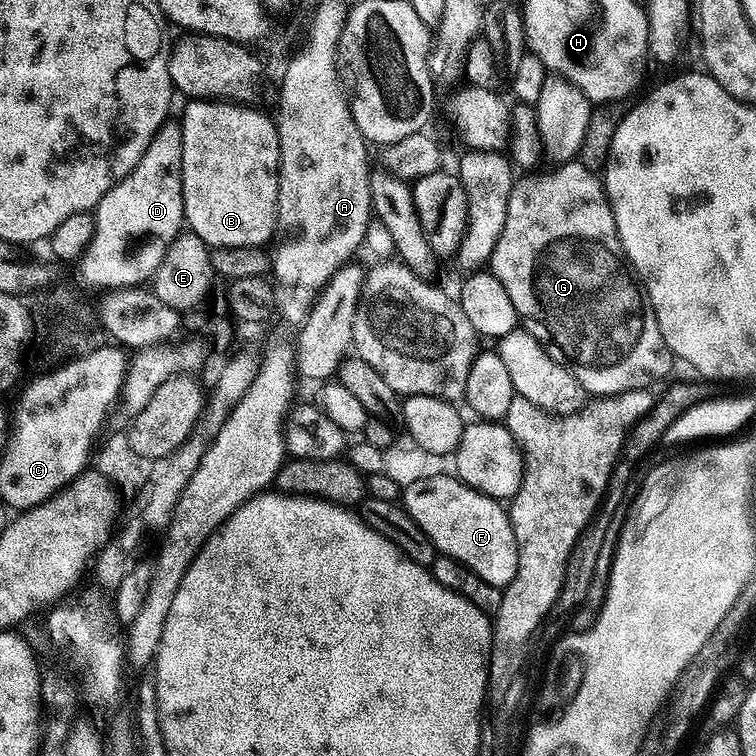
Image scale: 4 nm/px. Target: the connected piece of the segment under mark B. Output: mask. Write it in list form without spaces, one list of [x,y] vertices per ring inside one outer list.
[[[189,99],[184,117],[178,120],[182,130],[182,202],[185,225],[212,248],[267,245],[276,234],[278,214],[278,178],[280,145],[276,121],[259,112],[259,107],[221,100]]]

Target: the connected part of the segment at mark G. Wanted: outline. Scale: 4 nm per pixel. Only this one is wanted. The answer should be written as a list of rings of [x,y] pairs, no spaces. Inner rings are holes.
[[[579,159],[570,160],[552,171],[554,172],[550,176],[544,176],[541,180],[517,179],[513,183],[506,206],[506,226],[502,226],[502,234],[498,234],[498,242],[494,246],[494,254],[490,261],[490,271],[498,278],[498,282],[502,282],[506,294],[510,294],[510,302],[514,302],[514,310],[525,330],[544,347],[550,358],[554,358],[562,367],[572,372],[574,378],[578,378],[580,385],[593,397],[617,396],[639,388],[651,389],[655,380],[669,375],[673,355],[671,350],[664,347],[654,306],[648,301],[639,279],[634,275],[632,265],[628,263],[626,250],[618,238],[618,226],[614,222],[608,195],[604,193],[604,181],[597,173],[586,170],[586,166],[582,166]]]

